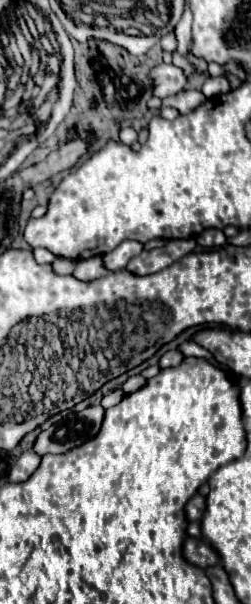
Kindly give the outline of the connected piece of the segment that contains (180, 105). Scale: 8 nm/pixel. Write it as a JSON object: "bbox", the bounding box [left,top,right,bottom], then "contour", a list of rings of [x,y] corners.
{"bbox":[163,89,205,113],"contour":[[[183,89],[183,91],[179,91],[179,93],[173,95],[173,97],[165,97],[165,99],[163,99],[163,105],[165,105],[165,107],[175,107],[175,109],[179,109],[179,113],[189,113],[189,111],[193,111],[195,107],[199,107],[203,101],[205,101],[205,97],[203,97],[201,91]]]}

